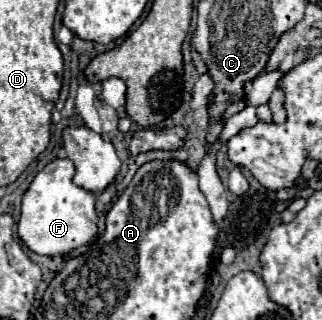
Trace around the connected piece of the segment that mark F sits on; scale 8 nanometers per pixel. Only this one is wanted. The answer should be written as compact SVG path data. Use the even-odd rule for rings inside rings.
M56 158L40 170L22 196L22 212L18 220L20 240L40 256L66 256L78 246L88 244L98 234L98 216L94 210L96 196L72 182L76 174L68 158Z

